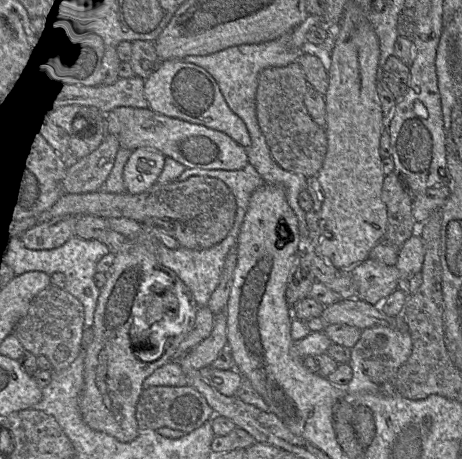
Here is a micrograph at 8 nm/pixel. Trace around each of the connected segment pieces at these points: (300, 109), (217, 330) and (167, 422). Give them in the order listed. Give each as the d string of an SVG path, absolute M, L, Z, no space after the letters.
M294 61L286 66L263 69L256 92L257 121L273 159L284 170L306 178L317 175L327 152L325 129L313 121L304 105L307 87L304 72Z
M221 312L215 316L211 334L190 352L177 359L185 374L191 370L203 370L211 366L218 354L227 348L227 316Z
M154 386L144 389L136 406L136 420L140 433L170 428L191 433L215 415L204 396L192 386Z

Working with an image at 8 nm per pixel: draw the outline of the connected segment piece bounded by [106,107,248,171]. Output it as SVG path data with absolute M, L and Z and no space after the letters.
M118 107L106 114L108 135L115 136L120 148L133 151L155 149L186 168L234 171L248 164L246 149L227 134L153 112L149 108Z

